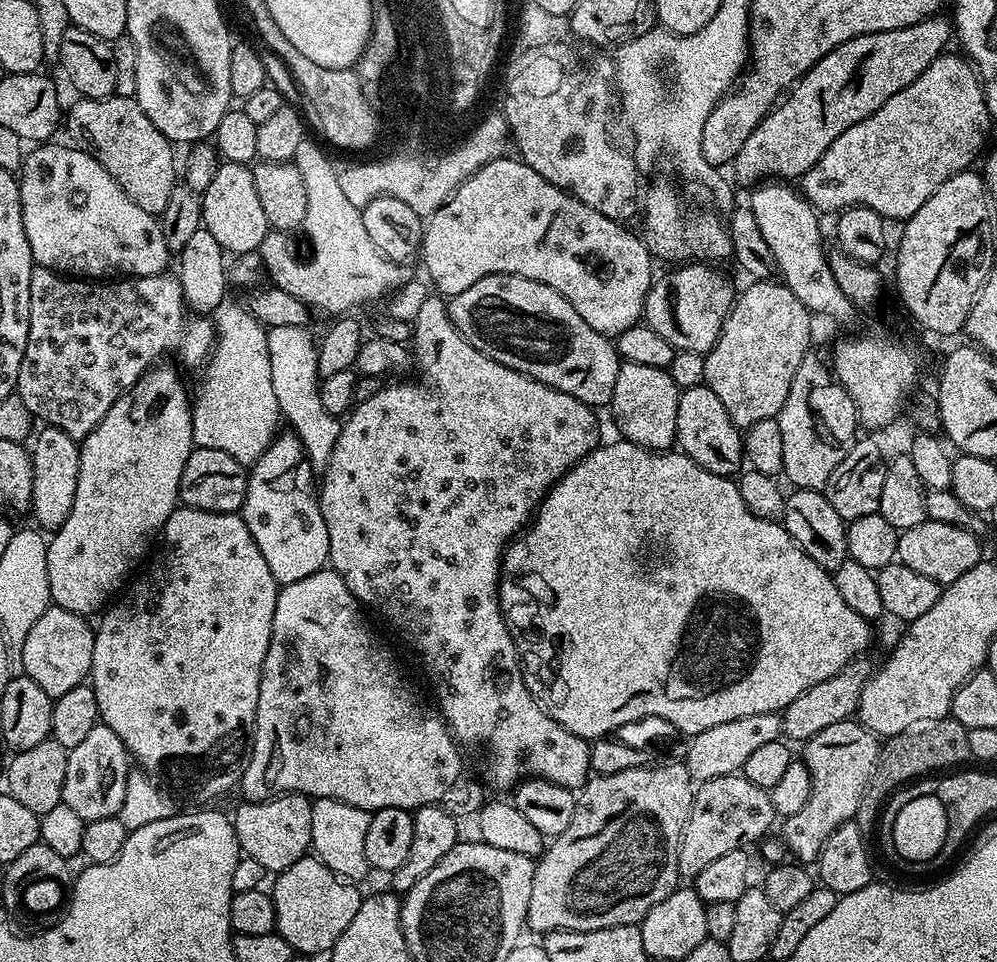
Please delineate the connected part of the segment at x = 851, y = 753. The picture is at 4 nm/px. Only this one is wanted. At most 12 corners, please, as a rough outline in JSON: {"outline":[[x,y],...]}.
{"outline":[[852,718],[803,741],[810,798],[782,820],[799,863],[855,817],[881,745]]}

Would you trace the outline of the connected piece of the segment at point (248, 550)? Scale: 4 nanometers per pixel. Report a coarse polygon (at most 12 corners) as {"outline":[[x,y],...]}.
{"outline":[[178,506],[99,617],[129,757],[237,787],[278,585],[243,515]]}

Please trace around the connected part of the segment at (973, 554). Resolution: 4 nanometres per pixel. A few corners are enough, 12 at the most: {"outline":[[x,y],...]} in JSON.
{"outline":[[923,520],[896,560],[941,586],[980,563],[971,527]]}

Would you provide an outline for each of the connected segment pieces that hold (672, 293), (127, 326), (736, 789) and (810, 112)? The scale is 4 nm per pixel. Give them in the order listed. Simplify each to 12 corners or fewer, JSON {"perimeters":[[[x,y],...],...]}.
{"perimeters":[[[708,262],[657,275],[643,323],[681,352],[707,353],[734,303]],[[33,267],[15,395],[82,442],[213,321],[175,275]],[[743,774],[699,781],[678,870],[763,841],[777,814]],[[937,14],[830,50],[758,122],[735,183],[799,181],[947,49]]]}

